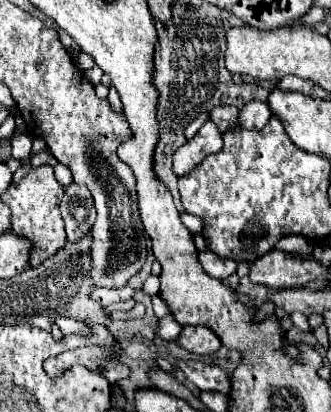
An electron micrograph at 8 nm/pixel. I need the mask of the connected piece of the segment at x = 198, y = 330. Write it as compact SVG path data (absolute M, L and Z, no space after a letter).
M183 325L177 341L175 341L179 347L191 351L191 353L197 353L197 355L207 355L207 353L213 353L221 347L221 341L217 335L213 335L211 329L207 327L193 327L193 325Z

